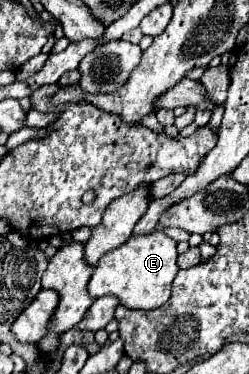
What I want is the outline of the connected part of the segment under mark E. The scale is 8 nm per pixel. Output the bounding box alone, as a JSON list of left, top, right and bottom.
[87,230,177,310]

